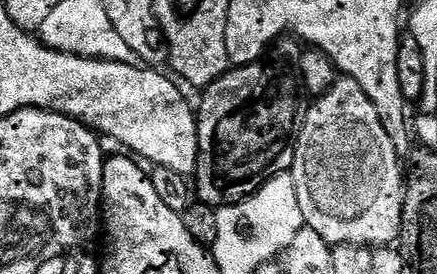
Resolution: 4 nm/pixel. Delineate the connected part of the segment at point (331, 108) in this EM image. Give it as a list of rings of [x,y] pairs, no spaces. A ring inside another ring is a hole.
[[[339,76],[338,81],[323,97],[307,108],[298,130],[298,146],[294,152],[292,176],[296,187],[296,199],[300,199],[300,211],[305,228],[316,231],[332,247],[335,245],[369,245],[390,247],[402,235],[402,198],[404,196],[404,165],[400,154],[388,139],[372,99],[364,95],[364,87],[351,77]]]

